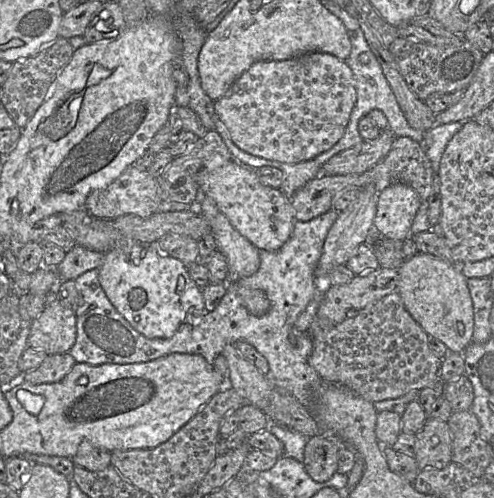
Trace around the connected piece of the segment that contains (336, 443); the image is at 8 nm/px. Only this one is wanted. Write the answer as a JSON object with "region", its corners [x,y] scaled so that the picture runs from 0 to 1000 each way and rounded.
{"region":[[[648,871],[617,894],[613,934],[640,968],[660,968],[682,948],[688,886],[680,873]]]}

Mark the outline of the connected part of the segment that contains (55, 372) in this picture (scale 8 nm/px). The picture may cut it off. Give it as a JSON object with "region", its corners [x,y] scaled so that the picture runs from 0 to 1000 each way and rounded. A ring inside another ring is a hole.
{"region":[[[140,707],[99,711],[75,739],[45,749],[49,765],[63,771],[109,769],[126,763],[154,731]]]}

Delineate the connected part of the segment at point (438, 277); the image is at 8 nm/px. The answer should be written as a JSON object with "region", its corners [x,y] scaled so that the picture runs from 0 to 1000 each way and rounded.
{"region":[[[842,508],[806,540],[806,588],[834,639],[866,671],[901,691],[907,705],[935,709],[955,687],[960,629],[945,558],[929,532],[883,514]]]}

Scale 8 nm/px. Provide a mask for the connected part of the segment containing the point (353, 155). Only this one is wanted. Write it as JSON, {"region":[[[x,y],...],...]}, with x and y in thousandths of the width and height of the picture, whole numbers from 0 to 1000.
{"region":[[[785,257],[769,261],[761,277],[731,287],[670,315],[650,349],[729,349],[771,323],[789,303],[802,271]]]}

